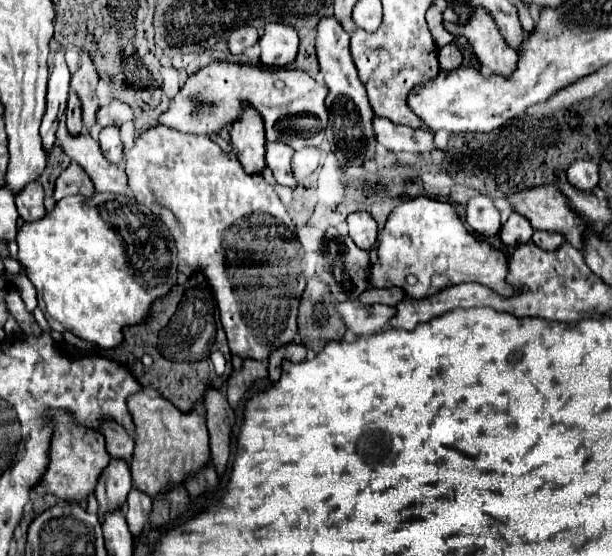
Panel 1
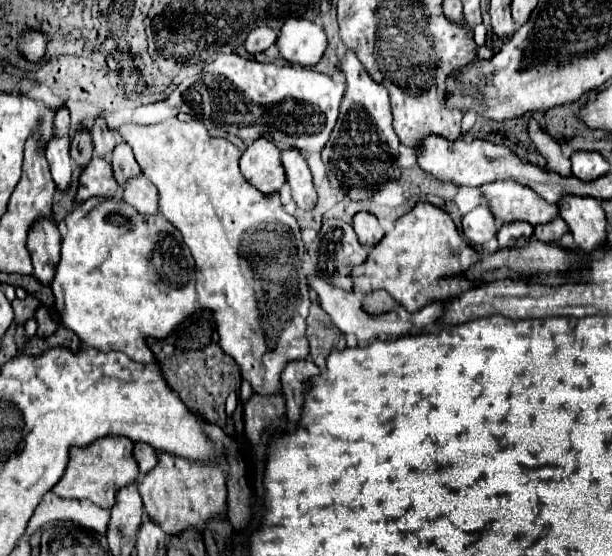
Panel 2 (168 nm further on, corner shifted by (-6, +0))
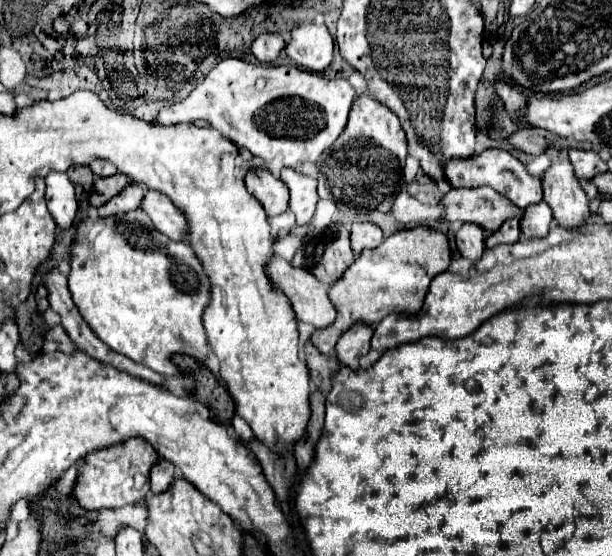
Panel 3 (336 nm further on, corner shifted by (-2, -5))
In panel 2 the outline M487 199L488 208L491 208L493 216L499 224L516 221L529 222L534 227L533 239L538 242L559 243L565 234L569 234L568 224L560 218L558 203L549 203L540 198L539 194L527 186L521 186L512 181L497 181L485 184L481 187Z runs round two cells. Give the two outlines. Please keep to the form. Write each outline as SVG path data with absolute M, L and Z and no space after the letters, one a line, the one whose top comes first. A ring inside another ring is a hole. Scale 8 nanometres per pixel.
M497 181L481 187L488 208L499 224L516 221L540 226L560 217L558 203L549 203L527 186L512 181Z
M557 217L555 221L540 226L534 226L533 239L538 242L559 243L561 238L563 238L565 234L569 234L569 232L568 224L560 217Z

